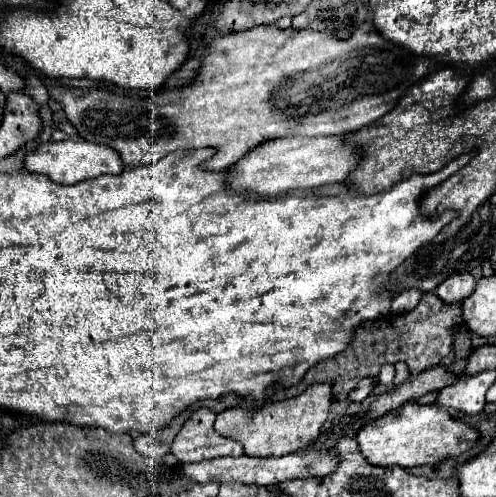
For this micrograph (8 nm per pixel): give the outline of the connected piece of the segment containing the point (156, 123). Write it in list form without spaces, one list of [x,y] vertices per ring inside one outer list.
[[[364,22],[354,28],[348,38],[314,30],[256,26],[248,32],[214,38],[208,44],[202,62],[202,70],[192,86],[162,92],[150,100],[112,94],[106,90],[62,88],[52,80],[48,80],[48,92],[52,98],[62,102],[68,120],[84,140],[118,150],[120,158],[130,168],[156,162],[174,150],[214,146],[218,148],[218,154],[206,162],[206,168],[222,170],[234,166],[234,162],[248,156],[252,148],[272,138],[356,132],[378,120],[382,114],[388,114],[408,88],[420,84],[438,68],[438,60],[418,56],[380,36],[372,22]]]

